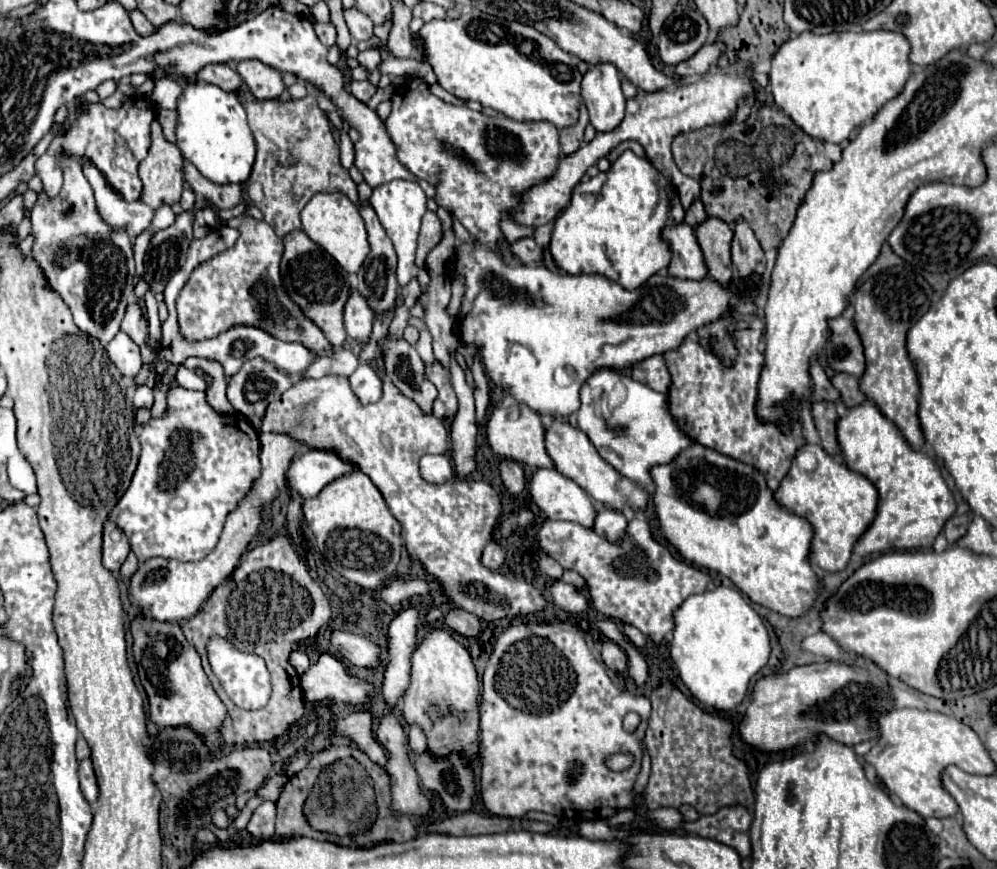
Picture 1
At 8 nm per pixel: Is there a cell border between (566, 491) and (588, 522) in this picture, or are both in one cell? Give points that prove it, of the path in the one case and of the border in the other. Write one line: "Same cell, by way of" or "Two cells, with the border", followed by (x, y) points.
Same cell, by way of (581, 509)

